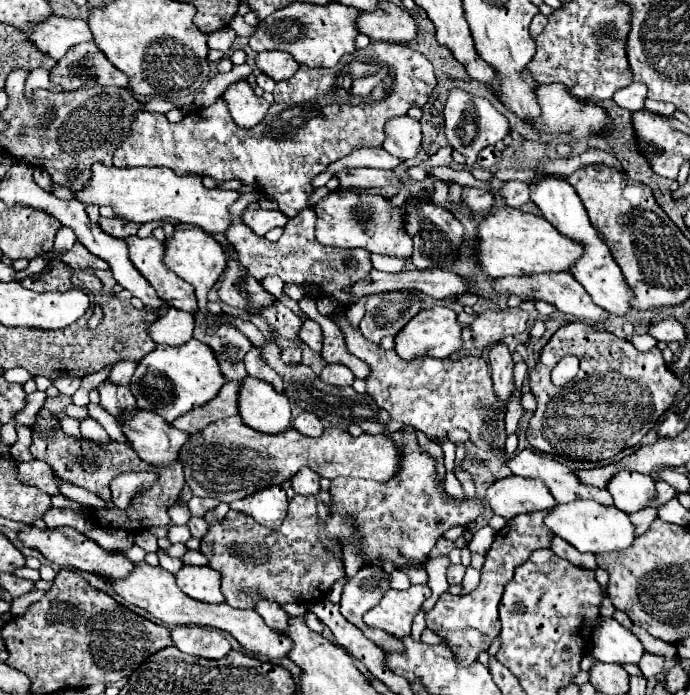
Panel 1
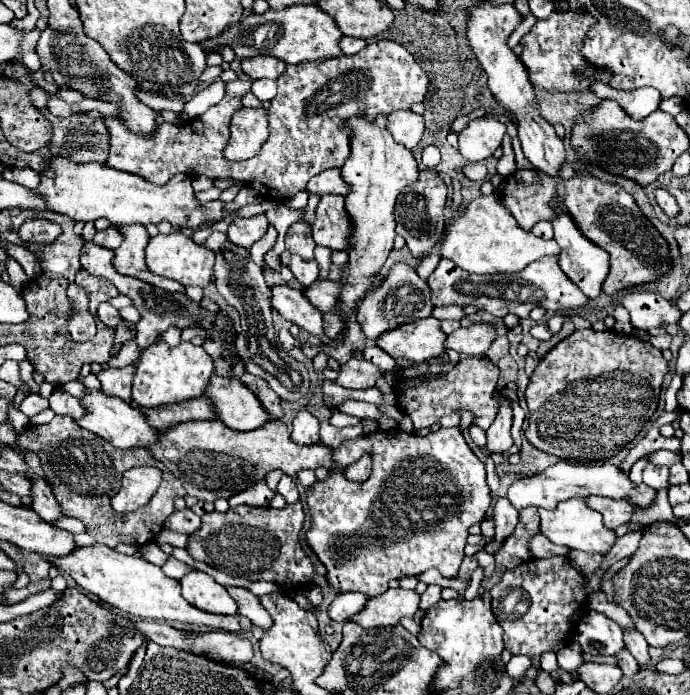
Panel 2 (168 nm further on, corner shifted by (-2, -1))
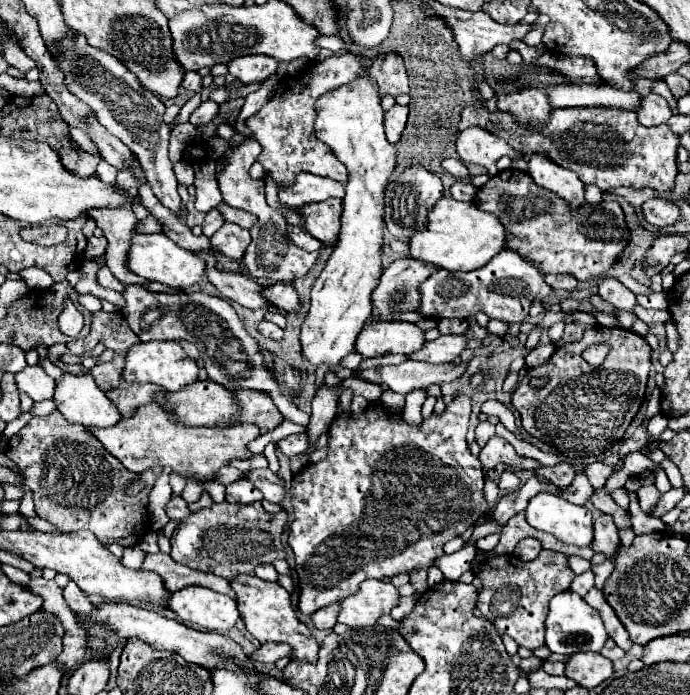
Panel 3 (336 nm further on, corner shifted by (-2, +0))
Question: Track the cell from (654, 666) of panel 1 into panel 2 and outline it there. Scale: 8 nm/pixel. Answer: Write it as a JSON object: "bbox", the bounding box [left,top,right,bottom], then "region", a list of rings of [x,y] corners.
{"bbox":[624,629,650,665],"region":[[[636,629],[624,631],[624,645],[626,645],[626,649],[634,655],[634,659],[636,659],[640,665],[644,665],[644,663],[650,661],[648,643],[646,643],[646,639],[642,637],[642,633],[638,633]]]}

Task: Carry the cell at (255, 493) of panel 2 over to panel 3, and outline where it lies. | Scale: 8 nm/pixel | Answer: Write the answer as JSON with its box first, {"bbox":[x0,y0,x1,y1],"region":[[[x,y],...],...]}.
{"bbox":[226,480,262,504],"region":[[[236,480],[226,486],[226,502],[230,504],[252,504],[262,498],[262,492],[258,492],[250,480]]]}

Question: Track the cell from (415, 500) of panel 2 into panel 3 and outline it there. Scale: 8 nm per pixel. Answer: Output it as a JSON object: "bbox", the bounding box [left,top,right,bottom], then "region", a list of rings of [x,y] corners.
{"bbox":[288,394,488,614],"region":[[[458,394],[454,398],[452,404],[446,406],[446,412],[442,416],[430,416],[428,420],[422,420],[422,424],[418,428],[410,428],[404,420],[398,420],[394,414],[388,414],[386,410],[382,410],[384,406],[368,406],[362,414],[338,414],[334,418],[334,422],[330,424],[328,436],[328,458],[318,462],[318,464],[308,464],[306,468],[302,468],[300,472],[294,474],[292,486],[290,486],[290,496],[292,496],[292,514],[294,520],[290,524],[290,538],[288,544],[296,554],[296,574],[298,574],[298,586],[300,586],[300,602],[298,608],[304,614],[312,614],[328,604],[334,602],[342,602],[344,596],[350,596],[354,592],[358,592],[358,584],[362,584],[362,580],[370,580],[370,578],[386,578],[386,576],[396,576],[400,572],[414,572],[420,568],[432,568],[434,562],[438,558],[444,556],[444,544],[450,542],[452,538],[460,536],[466,528],[474,526],[478,522],[478,518],[482,518],[488,510],[488,502],[484,498],[484,468],[480,464],[478,458],[474,458],[470,454],[468,442],[466,442],[466,430],[468,430],[468,418],[470,418],[470,398]]]}

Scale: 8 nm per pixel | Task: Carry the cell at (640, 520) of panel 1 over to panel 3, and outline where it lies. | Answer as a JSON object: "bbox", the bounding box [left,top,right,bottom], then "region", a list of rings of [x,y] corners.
{"bbox":[570,570,594,598],"region":[[[592,570],[576,576],[574,582],[570,584],[570,590],[576,592],[576,594],[580,594],[582,598],[586,596],[586,592],[590,592],[590,588],[594,588],[594,572]]]}

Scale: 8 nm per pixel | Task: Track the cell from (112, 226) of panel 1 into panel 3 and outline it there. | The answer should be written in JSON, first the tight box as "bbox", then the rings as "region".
{"bbox":[84,236,106,256],"region":[[[104,236],[88,238],[88,246],[84,252],[86,256],[104,256],[104,252],[106,252],[106,238]]]}

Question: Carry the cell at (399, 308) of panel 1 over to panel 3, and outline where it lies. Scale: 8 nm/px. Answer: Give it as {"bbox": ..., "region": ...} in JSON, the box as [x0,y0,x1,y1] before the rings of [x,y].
{"bbox":[372,258,438,320],"region":[[[414,258],[394,260],[382,274],[372,296],[372,318],[394,320],[394,314],[414,312],[420,304],[420,284],[438,268]]]}

